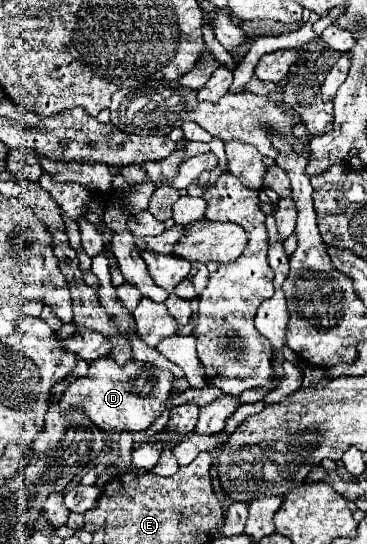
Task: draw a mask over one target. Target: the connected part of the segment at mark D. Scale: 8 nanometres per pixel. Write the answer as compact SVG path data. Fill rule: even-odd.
M98 358L90 364L84 378L76 378L68 384L60 398L60 406L62 412L82 410L94 426L106 432L140 432L148 430L164 412L172 382L174 376L146 362L130 360L122 368L112 358Z

